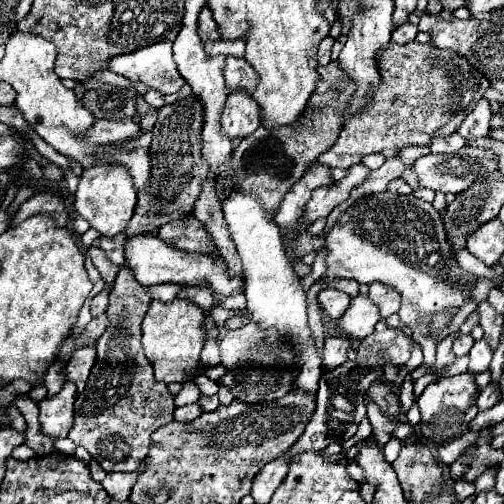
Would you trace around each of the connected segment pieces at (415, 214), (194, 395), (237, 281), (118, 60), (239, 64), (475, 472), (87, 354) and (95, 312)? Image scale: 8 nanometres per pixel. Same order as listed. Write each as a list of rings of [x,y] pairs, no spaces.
[[[383,191],[381,195],[369,195],[367,199],[357,199],[351,207],[349,213],[345,211],[339,221],[335,223],[335,227],[325,235],[325,249],[327,249],[327,273],[323,275],[321,281],[313,283],[313,287],[307,291],[307,305],[309,305],[309,327],[315,335],[315,345],[317,351],[321,351],[323,347],[323,339],[325,339],[325,329],[323,329],[323,315],[321,311],[313,309],[313,301],[317,299],[317,293],[323,289],[325,281],[335,281],[335,279],[355,279],[359,283],[385,283],[391,285],[393,289],[399,291],[401,295],[401,309],[399,309],[399,317],[401,317],[401,325],[409,327],[413,332],[413,339],[420,345],[423,353],[423,366],[427,369],[433,369],[436,358],[437,343],[431,338],[420,338],[428,335],[429,328],[424,326],[424,321],[429,321],[433,315],[437,313],[445,313],[450,311],[452,318],[461,311],[461,307],[469,301],[473,301],[475,305],[487,301],[489,291],[493,289],[493,283],[485,277],[475,277],[469,271],[463,271],[457,263],[457,259],[453,257],[451,245],[447,241],[445,235],[445,227],[443,221],[437,213],[437,209],[423,201],[417,199],[413,195],[393,195],[391,191]]]
[[[187,379],[187,381],[183,381],[181,393],[175,397],[175,405],[181,407],[181,405],[187,405],[187,403],[195,403],[195,401],[199,401],[199,397],[201,397],[199,387],[195,385],[193,379]]]
[[[137,235],[135,239],[129,239],[125,243],[125,259],[135,273],[135,279],[145,287],[157,283],[179,283],[189,287],[211,287],[219,297],[235,297],[243,293],[243,279],[231,277],[221,257],[211,257],[207,253],[185,253],[163,243],[155,235]]]
[[[169,41],[149,45],[133,53],[117,55],[115,59],[111,59],[109,69],[131,81],[145,83],[159,93],[177,93],[185,85],[175,67]]]
[[[227,57],[225,67],[223,67],[223,75],[225,75],[227,87],[233,91],[245,89],[245,91],[253,93],[253,89],[257,85],[257,73],[253,71],[253,67],[245,59]]]
[[[483,431],[481,437],[477,439],[477,443],[471,447],[471,449],[477,449],[477,457],[471,461],[471,465],[469,465],[467,473],[463,475],[463,479],[467,479],[467,481],[475,481],[487,467],[491,467],[491,465],[499,465],[499,463],[501,463],[503,453],[493,451],[493,449],[489,447],[489,441],[491,441],[489,431]]]
[[[81,347],[71,355],[71,359],[65,367],[65,377],[77,385],[77,393],[81,393],[85,389],[85,381],[89,377],[93,363],[95,363],[95,349],[93,347]]]
[[[101,291],[101,293],[97,293],[93,299],[91,299],[91,315],[93,317],[99,317],[99,315],[103,315],[105,313],[105,309],[107,309],[107,291]]]

